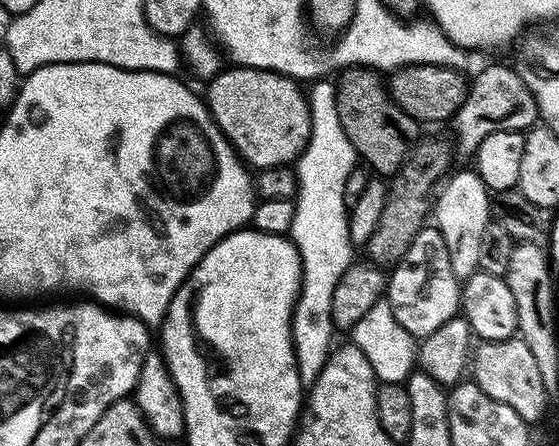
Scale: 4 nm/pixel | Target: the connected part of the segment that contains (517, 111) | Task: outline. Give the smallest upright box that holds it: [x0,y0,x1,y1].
[451,64,538,154]

